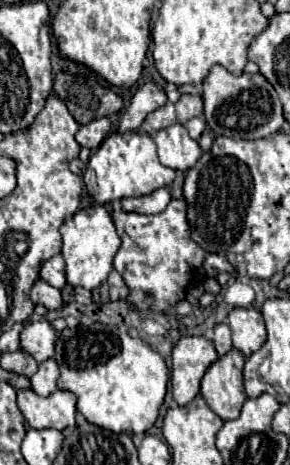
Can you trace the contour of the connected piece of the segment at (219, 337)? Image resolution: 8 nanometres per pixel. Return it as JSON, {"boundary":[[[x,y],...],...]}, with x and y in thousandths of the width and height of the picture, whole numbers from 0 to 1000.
{"boundary":[[[748,697],[741,710],[734,710],[734,740],[741,740],[741,753],[755,766],[776,766],[803,753],[797,744],[797,710],[783,697]]]}

